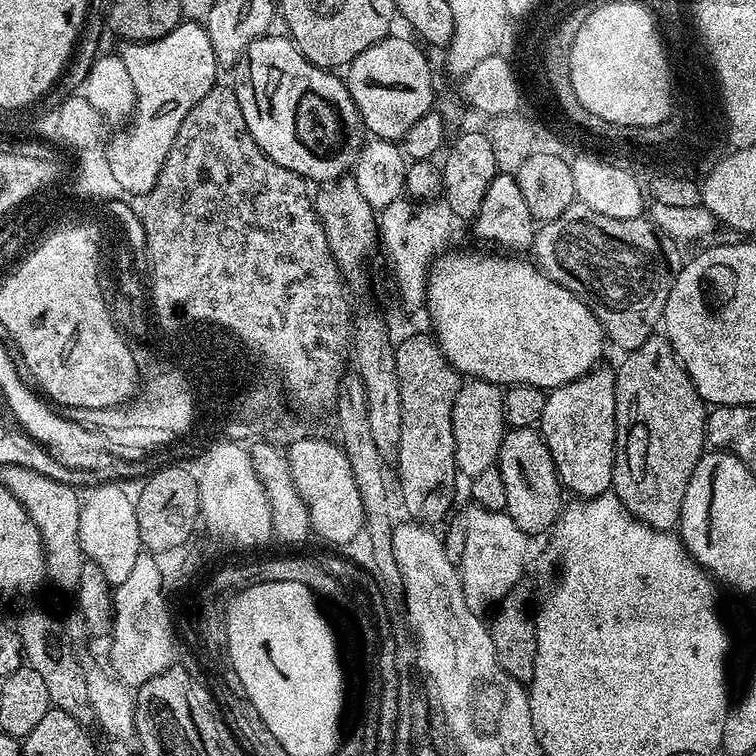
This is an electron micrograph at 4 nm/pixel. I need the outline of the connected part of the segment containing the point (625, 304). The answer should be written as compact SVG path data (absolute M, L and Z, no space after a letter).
M577 202L568 207L566 214L558 214L558 218L543 221L543 223L535 229L535 236L530 252L540 271L547 274L554 282L561 284L566 290L570 290L570 294L577 296L577 298L596 315L600 325L604 327L605 337L607 337L611 343L613 340L613 342L621 348L621 353L627 354L633 352L638 346L642 346L642 342L646 342L652 336L657 335L658 329L661 327L664 318L666 298L670 298L670 290L672 289L674 279L674 267L672 268L671 262L668 261L668 247L670 247L669 241L661 237L660 233L656 230L656 225L652 223L651 219L606 218L606 214L598 214L598 210L590 210L590 206Z

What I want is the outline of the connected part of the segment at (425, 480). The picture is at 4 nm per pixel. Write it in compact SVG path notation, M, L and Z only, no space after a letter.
M420 332L417 336L406 337L401 344L397 343L394 348L396 369L400 379L400 409L402 410L398 437L400 449L396 452L396 458L400 462L398 481L405 498L404 508L420 522L422 522L422 514L418 514L418 510L420 510L418 498L422 496L422 506L428 506L430 502L434 502L432 498L434 498L434 490L438 486L438 482L434 478L442 478L442 480L444 478L458 478L456 459L454 458L452 411L454 410L454 398L458 398L458 390L462 383L461 373L457 372L456 367L444 357L444 351L437 344L435 335L425 332Z

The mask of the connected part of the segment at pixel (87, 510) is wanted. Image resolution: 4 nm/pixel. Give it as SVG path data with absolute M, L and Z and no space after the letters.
M116 482L93 485L83 497L79 514L78 540L82 553L91 563L98 565L108 584L114 588L126 582L143 549L135 501L122 488L125 487Z

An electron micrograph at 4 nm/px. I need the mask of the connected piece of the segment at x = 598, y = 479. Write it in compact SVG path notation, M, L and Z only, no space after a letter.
M597 366L574 382L551 389L551 391L548 392L546 407L542 409L542 418L538 425L538 431L540 435L544 437L550 454L554 458L554 466L560 475L561 485L563 485L567 491L569 488L569 490L573 492L571 495L576 498L601 496L603 492L609 491L612 487L612 467L616 465L616 374L611 367L609 369L604 367L605 366Z

